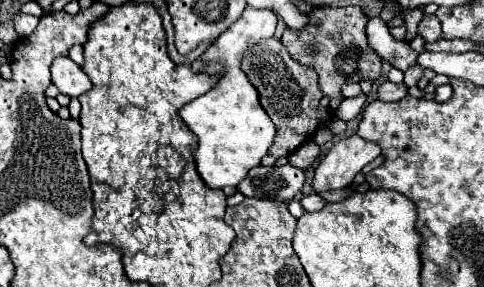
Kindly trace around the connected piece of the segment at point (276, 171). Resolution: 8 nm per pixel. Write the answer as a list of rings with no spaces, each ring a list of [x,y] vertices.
[[[284,164],[284,166],[252,168],[250,174],[236,188],[244,196],[290,204],[302,186],[304,186],[304,170],[294,168],[292,164]]]

